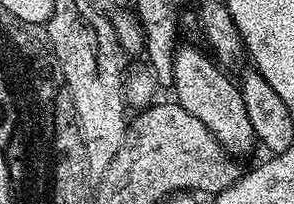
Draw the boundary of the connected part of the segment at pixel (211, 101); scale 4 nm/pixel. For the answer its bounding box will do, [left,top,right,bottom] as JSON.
[173,44,256,154]

